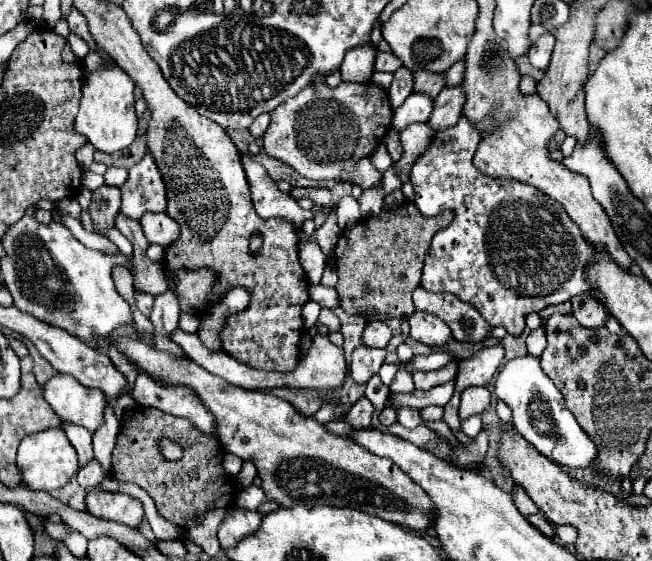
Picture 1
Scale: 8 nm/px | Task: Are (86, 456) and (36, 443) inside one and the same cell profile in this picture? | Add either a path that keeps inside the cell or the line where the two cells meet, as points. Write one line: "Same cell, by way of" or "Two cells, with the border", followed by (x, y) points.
Two cells, with the border (60, 427), (62, 427), (64, 435), (67, 435), (71, 446), (75, 449), (80, 467)

